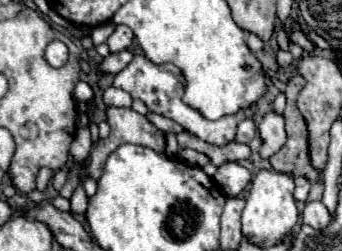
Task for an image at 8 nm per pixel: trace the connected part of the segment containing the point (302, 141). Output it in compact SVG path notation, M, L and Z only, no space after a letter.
M294 76L288 80L288 86L284 90L286 94L286 110L284 110L284 122L286 122L286 134L288 140L270 158L270 166L276 172L282 174L292 174L292 176L304 176L310 182L316 182L322 178L322 170L316 170L308 160L306 160L306 126L304 118L296 108L296 98L300 90L304 88L304 78Z

